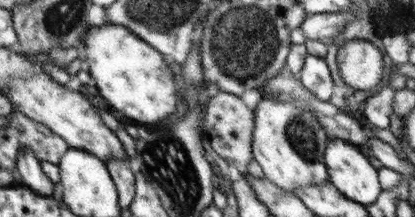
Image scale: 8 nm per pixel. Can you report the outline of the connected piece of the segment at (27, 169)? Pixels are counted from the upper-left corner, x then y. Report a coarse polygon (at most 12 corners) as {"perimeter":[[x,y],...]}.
{"perimeter":[[30,150],[17,157],[20,185],[42,197],[54,193],[42,161]]}

